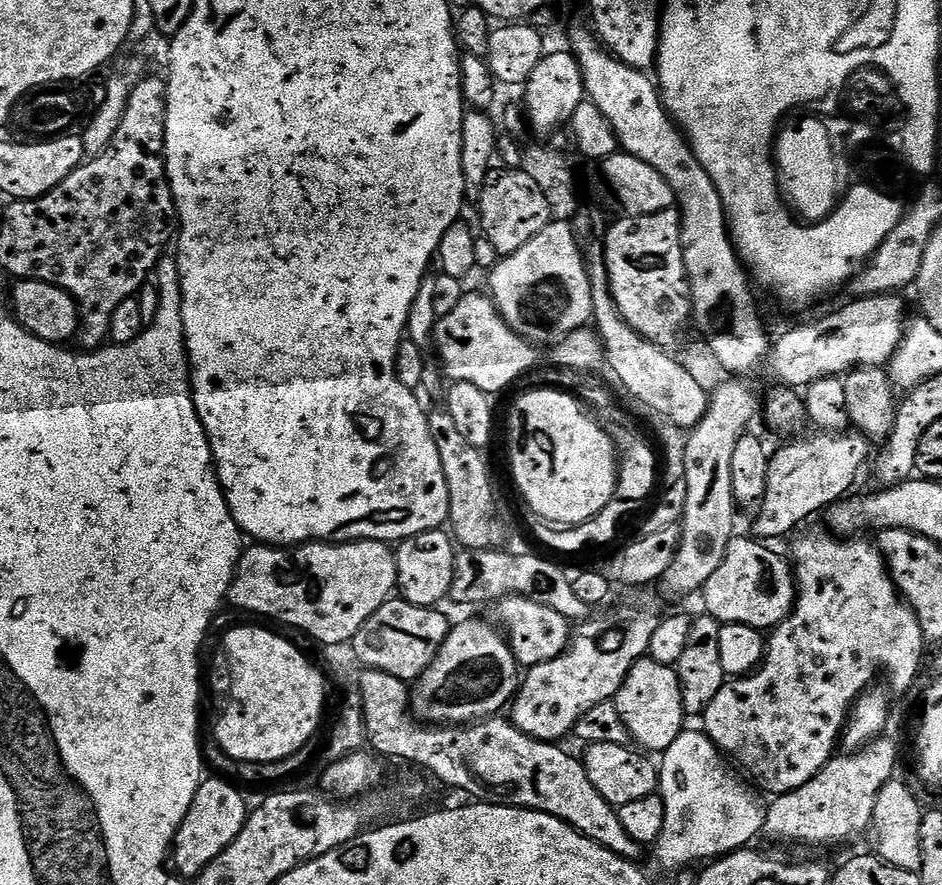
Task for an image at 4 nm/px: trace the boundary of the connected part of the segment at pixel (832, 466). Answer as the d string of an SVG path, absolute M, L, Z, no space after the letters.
M855 430L816 435L796 440L771 453L764 496L758 505L760 513L756 516L757 537L772 542L775 536L795 533L803 520L810 519L815 512L823 513L855 489L852 487L860 476L860 467L870 460L870 441Z

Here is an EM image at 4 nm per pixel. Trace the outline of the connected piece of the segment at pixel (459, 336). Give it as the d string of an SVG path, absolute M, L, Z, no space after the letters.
M472 291L462 298L462 302L458 302L458 306L454 306L454 310L450 310L450 314L437 319L434 348L435 344L440 355L439 363L449 381L474 382L478 390L486 390L490 394L497 394L507 384L514 383L535 362L537 352L533 345L510 330L491 296L479 296Z

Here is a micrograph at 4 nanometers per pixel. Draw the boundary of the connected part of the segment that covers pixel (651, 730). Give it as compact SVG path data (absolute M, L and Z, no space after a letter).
M650 658L640 660L630 670L630 674L626 674L622 686L615 694L614 703L622 722L626 724L629 737L633 741L637 740L641 749L649 748L644 749L649 753L663 754L674 742L674 738L685 731L686 713L682 690L673 665L654 662Z

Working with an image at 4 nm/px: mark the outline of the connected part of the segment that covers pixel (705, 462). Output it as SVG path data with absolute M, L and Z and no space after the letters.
M728 378L717 392L711 393L702 422L698 422L687 433L682 448L686 506L680 523L680 546L675 561L660 581L660 587L668 596L701 591L710 575L722 564L726 548L736 534L734 522L738 508L730 482L730 462L734 458L734 446L738 446L738 438L749 431L748 423L758 416L762 404L747 382L744 378Z

